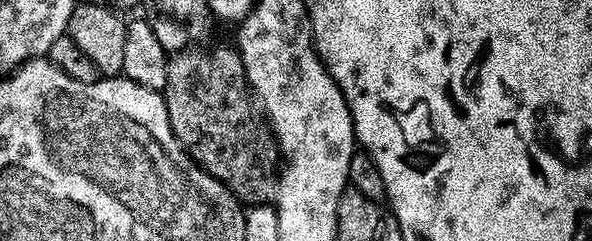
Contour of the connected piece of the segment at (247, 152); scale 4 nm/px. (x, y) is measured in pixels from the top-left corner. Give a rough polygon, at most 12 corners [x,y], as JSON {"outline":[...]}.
{"outline":[[238,48],[170,54],[179,146],[240,202],[281,161]]}

